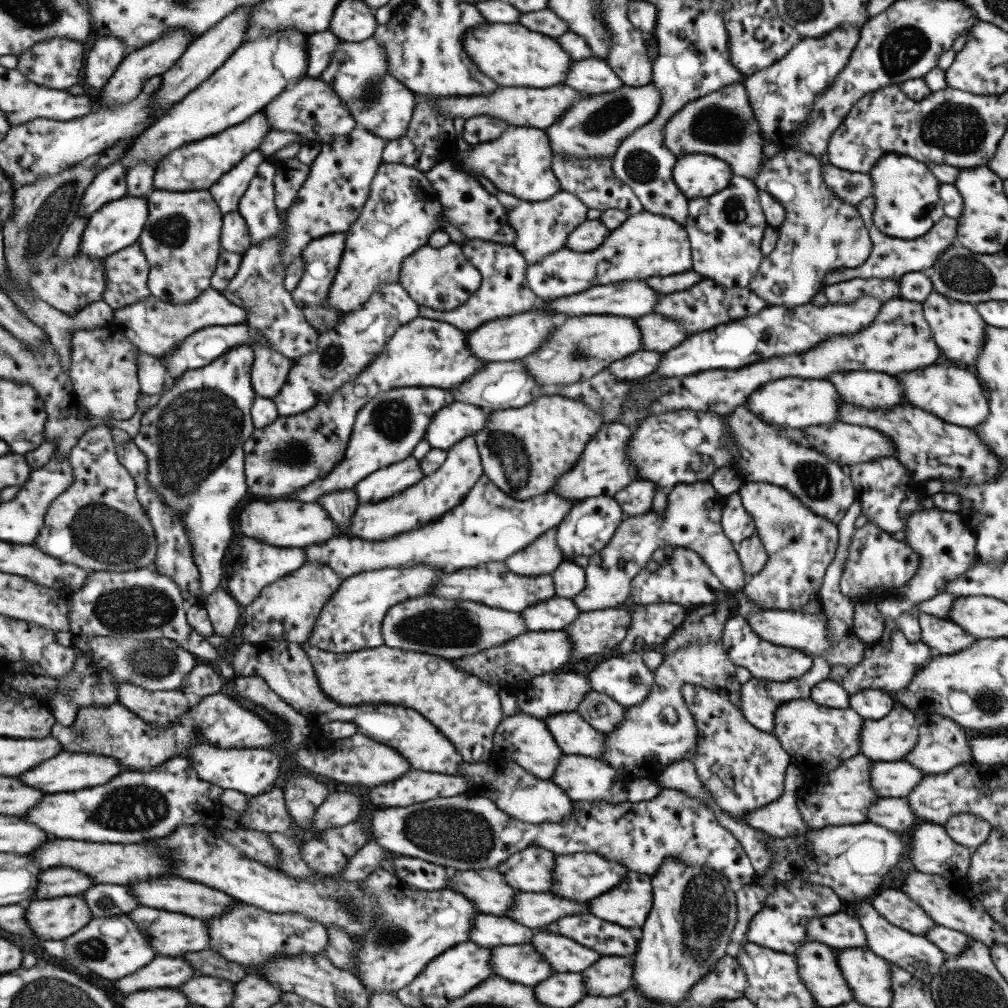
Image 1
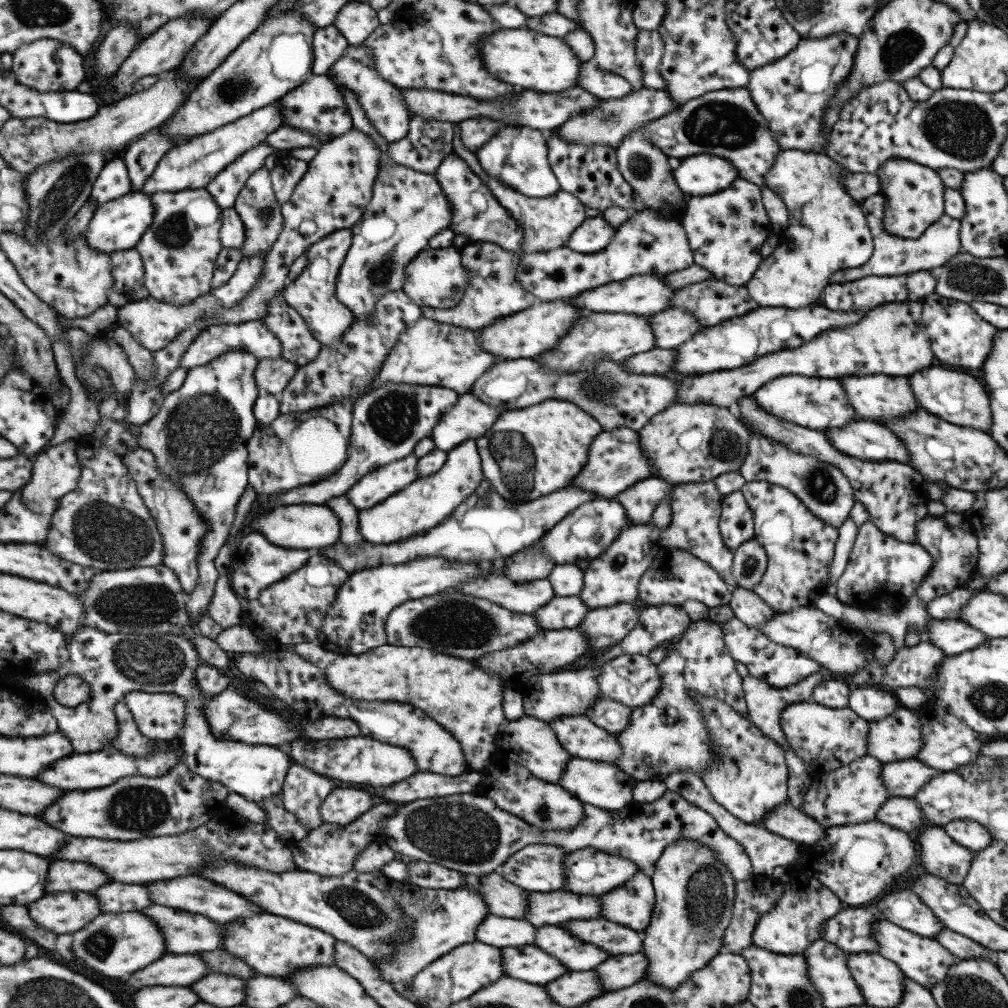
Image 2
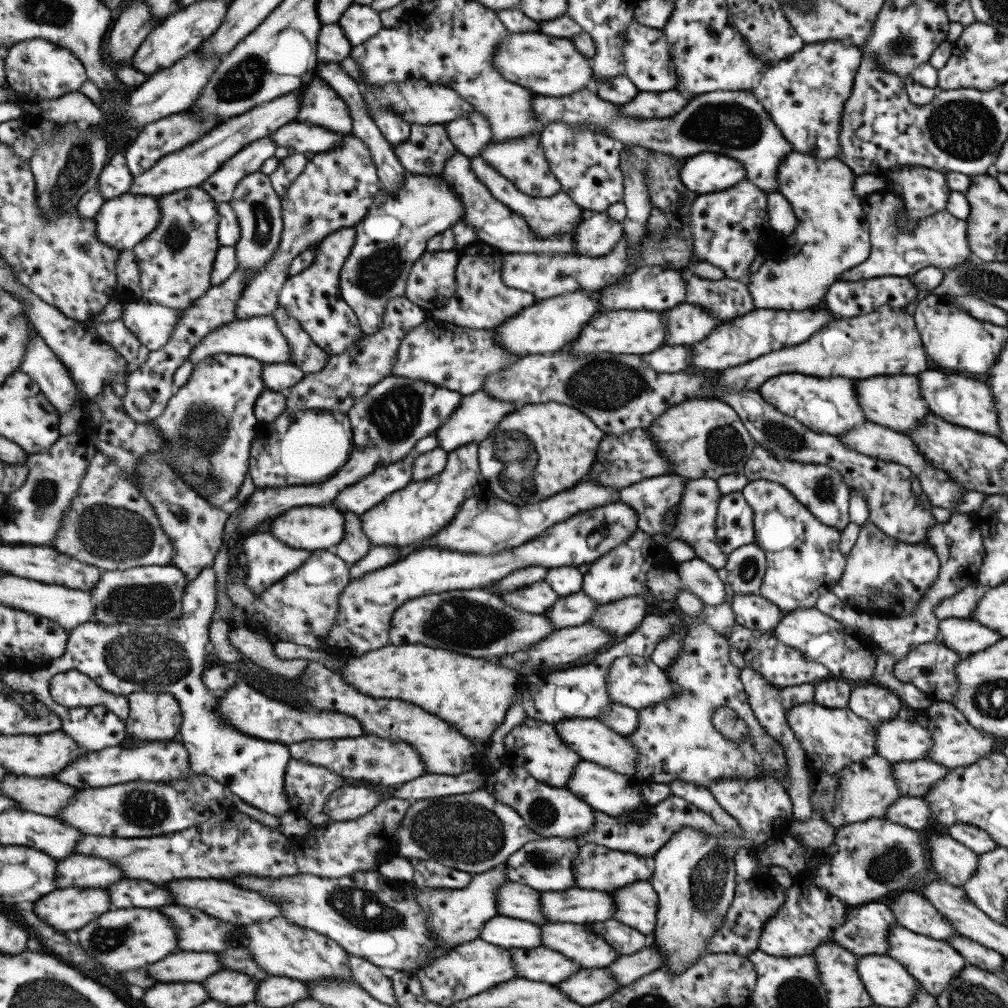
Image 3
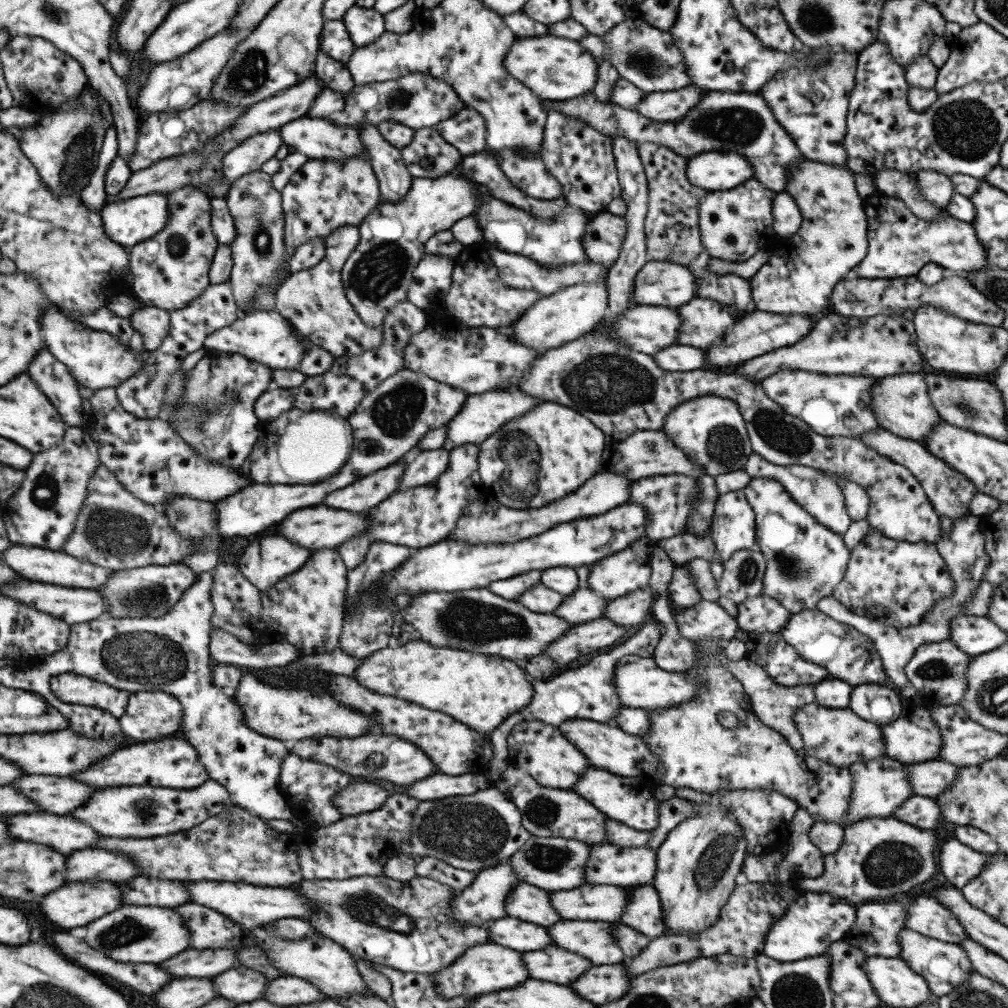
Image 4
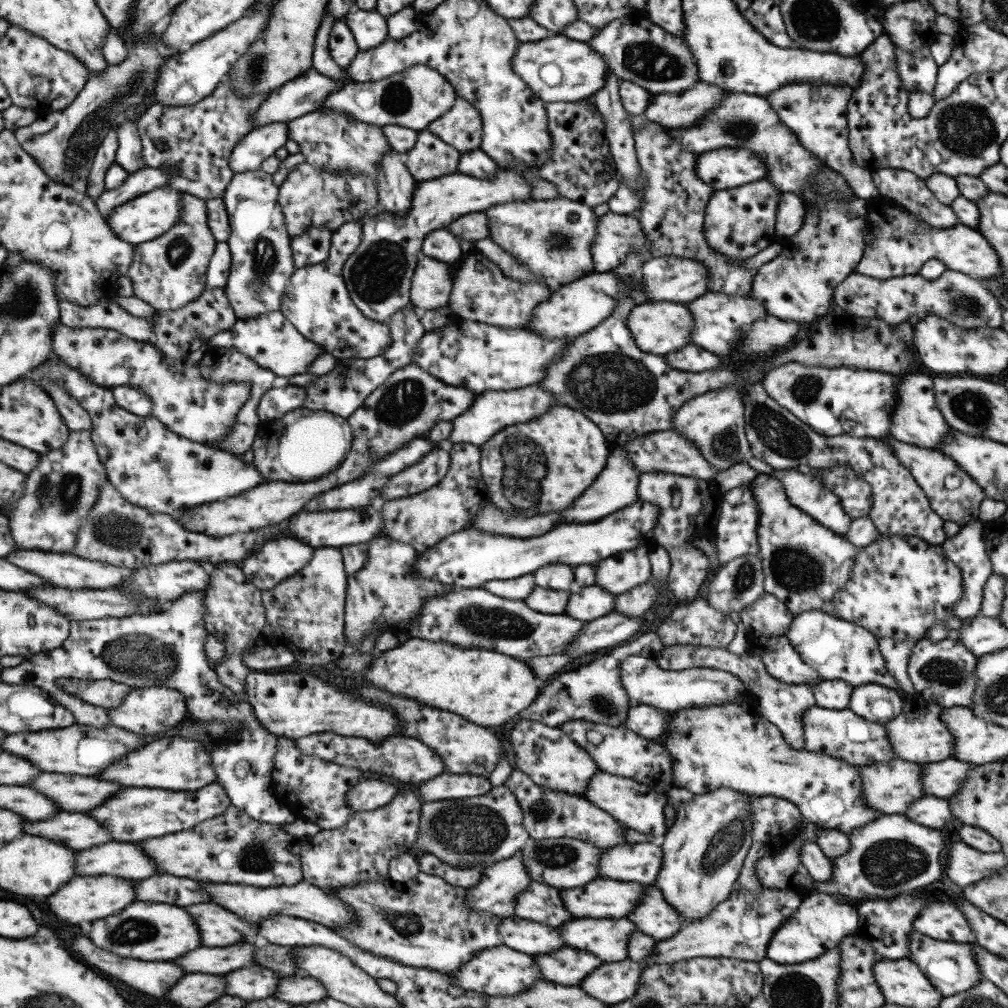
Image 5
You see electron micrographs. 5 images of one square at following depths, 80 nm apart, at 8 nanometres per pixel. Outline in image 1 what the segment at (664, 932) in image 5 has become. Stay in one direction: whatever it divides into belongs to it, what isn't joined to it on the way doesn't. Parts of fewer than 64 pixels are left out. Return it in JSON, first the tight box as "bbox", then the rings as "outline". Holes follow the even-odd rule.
{"bbox":[588,871,652,929],"outline":[[[632,871],[625,874],[625,878],[609,889],[608,892],[588,901],[589,913],[605,922],[622,926],[625,929],[641,928],[652,906],[652,886],[648,875]]]}

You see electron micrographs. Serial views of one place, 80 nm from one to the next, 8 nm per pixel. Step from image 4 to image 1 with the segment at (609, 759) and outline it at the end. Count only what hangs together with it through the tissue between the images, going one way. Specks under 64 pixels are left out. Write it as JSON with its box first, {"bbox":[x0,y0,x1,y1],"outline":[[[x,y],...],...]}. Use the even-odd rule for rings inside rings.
{"bbox":[542,710,604,758],"outline":[[[575,710],[542,720],[563,755],[597,758],[604,751],[604,733],[589,726]]]}

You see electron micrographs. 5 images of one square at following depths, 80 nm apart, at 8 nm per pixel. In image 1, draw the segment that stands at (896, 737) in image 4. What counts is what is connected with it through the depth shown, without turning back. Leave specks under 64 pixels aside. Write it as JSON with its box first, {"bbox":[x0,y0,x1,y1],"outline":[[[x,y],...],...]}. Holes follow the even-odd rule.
{"bbox":[858,705,917,762],"outline":[[[895,705],[879,720],[864,719],[860,725],[858,753],[874,762],[901,761],[917,740],[914,713],[903,706]]]}

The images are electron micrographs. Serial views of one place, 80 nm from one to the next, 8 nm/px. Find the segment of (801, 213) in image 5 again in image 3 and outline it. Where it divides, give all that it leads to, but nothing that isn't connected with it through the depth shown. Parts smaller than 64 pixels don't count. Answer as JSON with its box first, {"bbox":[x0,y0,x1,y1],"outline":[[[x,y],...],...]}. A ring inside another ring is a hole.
{"bbox":[766,191,797,239],"outline":[[[779,191],[766,193],[768,223],[781,239],[790,235],[797,224],[791,205]]]}

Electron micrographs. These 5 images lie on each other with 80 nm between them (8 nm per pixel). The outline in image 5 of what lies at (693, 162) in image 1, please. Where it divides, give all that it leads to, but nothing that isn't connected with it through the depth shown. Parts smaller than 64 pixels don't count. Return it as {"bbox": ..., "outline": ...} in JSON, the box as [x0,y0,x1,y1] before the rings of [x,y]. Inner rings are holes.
{"bbox":[694,148,766,190],"outline":[[[721,148],[699,153],[694,173],[701,182],[723,190],[763,179],[766,168],[746,148]]]}

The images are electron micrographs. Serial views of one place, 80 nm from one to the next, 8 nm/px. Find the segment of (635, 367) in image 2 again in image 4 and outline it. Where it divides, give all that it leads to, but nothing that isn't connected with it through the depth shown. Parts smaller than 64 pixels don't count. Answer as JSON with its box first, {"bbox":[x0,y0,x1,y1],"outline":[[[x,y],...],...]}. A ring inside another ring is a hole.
{"bbox":[652,345,707,371],"outline":[[[669,345],[652,356],[657,367],[663,371],[691,371],[707,368],[705,352],[693,346]]]}

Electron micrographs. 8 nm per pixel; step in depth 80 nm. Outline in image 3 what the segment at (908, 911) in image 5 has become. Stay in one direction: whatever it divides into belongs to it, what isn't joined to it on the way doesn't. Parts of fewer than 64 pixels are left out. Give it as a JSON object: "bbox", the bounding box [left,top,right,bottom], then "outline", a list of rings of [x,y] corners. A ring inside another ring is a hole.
{"bbox":[832,903,897,956],"outline":[[[877,903],[850,906],[841,924],[832,928],[832,941],[857,956],[885,955],[888,928],[897,923],[889,907]]]}

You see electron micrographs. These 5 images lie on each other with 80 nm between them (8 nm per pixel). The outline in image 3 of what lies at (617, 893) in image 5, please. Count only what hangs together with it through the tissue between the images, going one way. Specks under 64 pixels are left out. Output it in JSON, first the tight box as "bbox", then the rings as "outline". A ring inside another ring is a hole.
{"bbox":[539,887,613,922],"outline":[[[571,887],[563,892],[539,894],[541,914],[547,922],[603,922],[611,918],[613,899],[607,892]]]}

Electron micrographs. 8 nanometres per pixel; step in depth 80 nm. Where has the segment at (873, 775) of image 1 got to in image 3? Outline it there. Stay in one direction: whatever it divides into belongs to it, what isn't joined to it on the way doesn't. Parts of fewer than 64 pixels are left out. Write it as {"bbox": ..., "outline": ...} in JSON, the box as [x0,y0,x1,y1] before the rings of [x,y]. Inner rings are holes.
{"bbox":[890,758,950,797],"outline":[[[925,758],[892,763],[890,771],[901,797],[922,797],[930,786],[945,777],[950,769]]]}

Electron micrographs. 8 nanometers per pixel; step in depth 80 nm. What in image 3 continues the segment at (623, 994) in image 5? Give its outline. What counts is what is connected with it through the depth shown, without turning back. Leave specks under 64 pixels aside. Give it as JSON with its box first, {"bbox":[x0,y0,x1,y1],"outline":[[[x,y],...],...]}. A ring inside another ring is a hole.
{"bbox":[555,968,618,1006],"outline":[[[606,968],[601,970],[579,970],[573,976],[560,983],[555,983],[555,988],[559,984],[559,990],[575,1004],[589,1006],[593,1002],[599,1002],[618,989],[618,984],[613,981],[613,977],[607,973]]]}

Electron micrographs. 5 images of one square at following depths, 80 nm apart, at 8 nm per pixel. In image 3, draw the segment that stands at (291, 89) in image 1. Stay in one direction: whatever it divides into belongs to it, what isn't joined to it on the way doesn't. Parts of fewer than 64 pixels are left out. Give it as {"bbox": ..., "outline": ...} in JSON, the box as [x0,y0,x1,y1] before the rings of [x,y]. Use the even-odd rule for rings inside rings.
{"bbox":[293,74,351,134],"outline":[[[317,74],[300,87],[300,103],[293,121],[316,124],[337,134],[349,133],[351,127],[346,104]]]}

